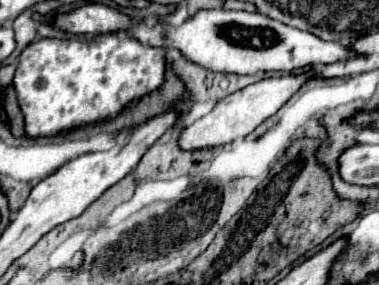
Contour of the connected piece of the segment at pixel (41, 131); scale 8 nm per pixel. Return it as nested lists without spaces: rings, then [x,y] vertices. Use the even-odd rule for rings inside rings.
[[[96,35],[92,39],[40,39],[20,53],[14,89],[24,113],[26,137],[56,137],[72,129],[112,121],[126,105],[150,95],[164,85],[164,49],[146,47],[118,35]]]

